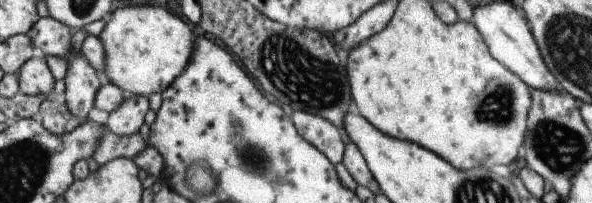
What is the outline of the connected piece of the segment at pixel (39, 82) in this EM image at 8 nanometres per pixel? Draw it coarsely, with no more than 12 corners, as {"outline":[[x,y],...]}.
{"outline":[[36,51],[16,73],[18,92],[50,96],[54,79]]}

